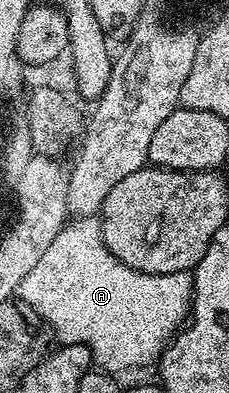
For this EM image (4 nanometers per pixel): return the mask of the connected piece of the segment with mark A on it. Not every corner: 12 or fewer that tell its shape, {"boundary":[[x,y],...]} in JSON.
{"boundary":[[67,223],[18,300],[98,368],[154,366],[190,272],[142,273]]}

